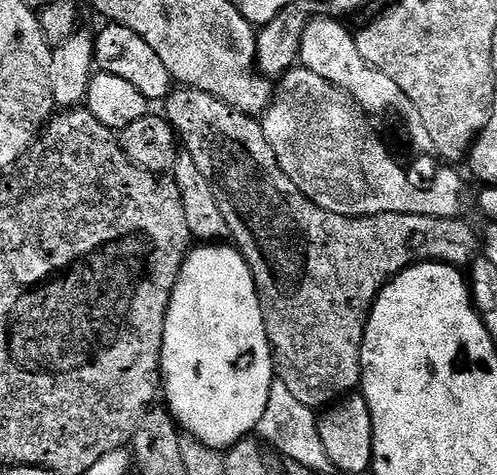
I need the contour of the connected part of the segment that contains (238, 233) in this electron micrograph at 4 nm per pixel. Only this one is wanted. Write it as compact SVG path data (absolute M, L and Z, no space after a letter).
M183 86L173 87L172 91L168 93L168 99L163 101L162 108L164 108L162 112L168 123L176 129L176 135L183 151L188 152L190 158L194 158L198 170L202 170L202 174L206 174L206 178L214 190L214 198L218 198L218 210L222 210L222 218L226 218L231 243L244 255L245 262L250 266L250 274L256 283L256 293L262 306L266 334L272 347L275 375L280 382L285 384L286 389L290 390L294 398L308 408L327 409L333 402L355 393L360 388L360 355L364 341L364 327L368 324L368 316L372 312L374 302L380 297L381 290L388 285L389 280L393 280L399 272L403 272L404 269L412 267L417 262L468 266L481 255L481 237L478 235L477 229L475 232L464 221L464 218L422 217L400 213L378 214L370 217L344 217L342 214L327 213L326 210L320 209L310 198L304 197L294 186L294 182L279 168L278 158L275 157L274 150L267 141L261 121L255 116L247 116L245 112L231 108L226 102L222 102L202 90Z

